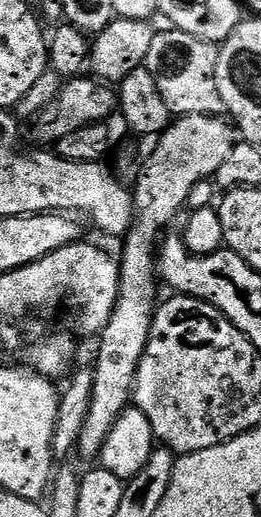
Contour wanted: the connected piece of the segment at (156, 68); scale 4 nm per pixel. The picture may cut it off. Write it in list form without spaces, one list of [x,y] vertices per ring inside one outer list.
[[[165,29],[155,33],[144,69],[152,72],[152,80],[156,80],[156,88],[160,88],[160,96],[164,96],[164,104],[168,104],[171,115],[183,118],[225,115],[224,96],[220,96],[220,84],[216,80],[219,47],[196,36],[188,36],[183,30]]]

